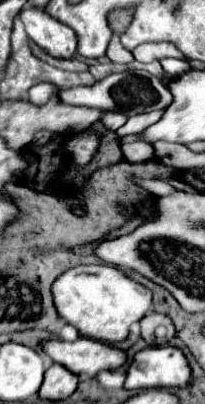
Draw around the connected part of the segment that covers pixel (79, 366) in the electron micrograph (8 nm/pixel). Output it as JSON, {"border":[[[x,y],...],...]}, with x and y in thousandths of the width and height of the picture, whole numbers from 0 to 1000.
{"border":[[[385,834],[356,849],[220,839],[190,849],[190,864],[346,923],[415,923],[434,933],[463,933],[483,918],[571,913],[620,899],[610,869],[580,869],[493,844],[444,844],[424,834]]]}

